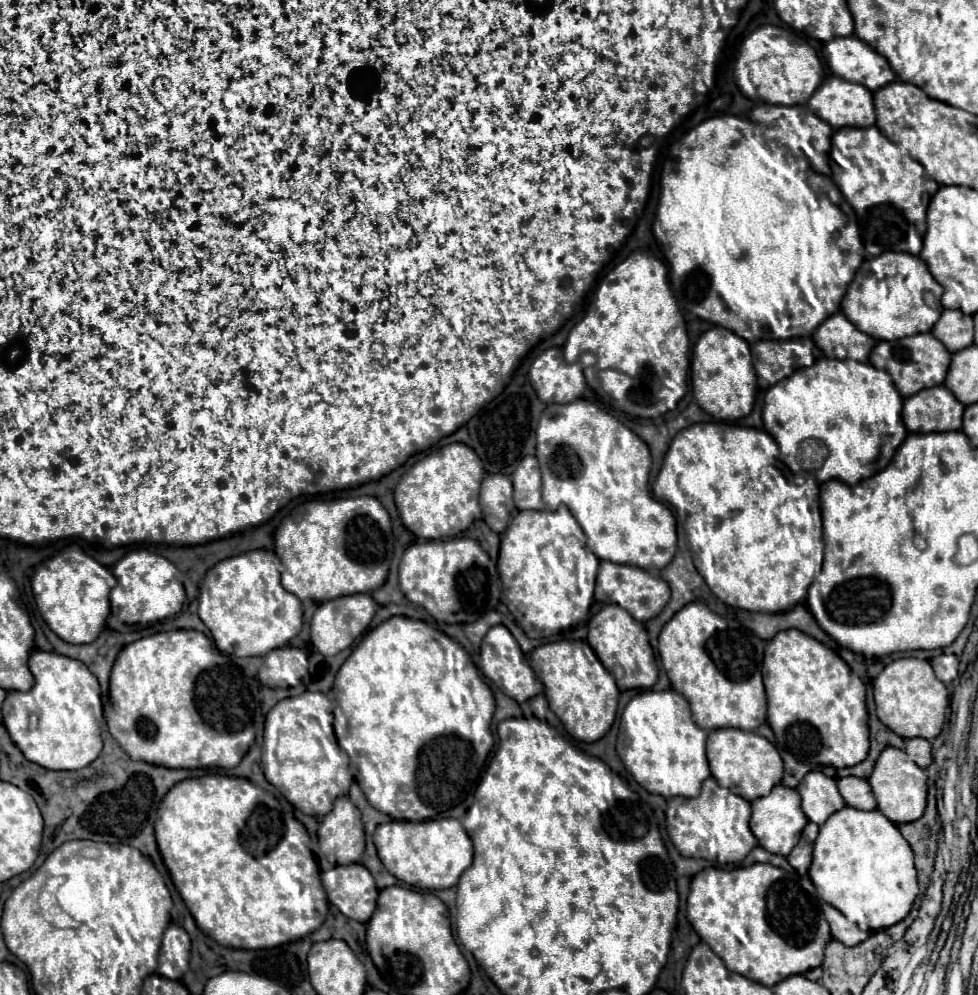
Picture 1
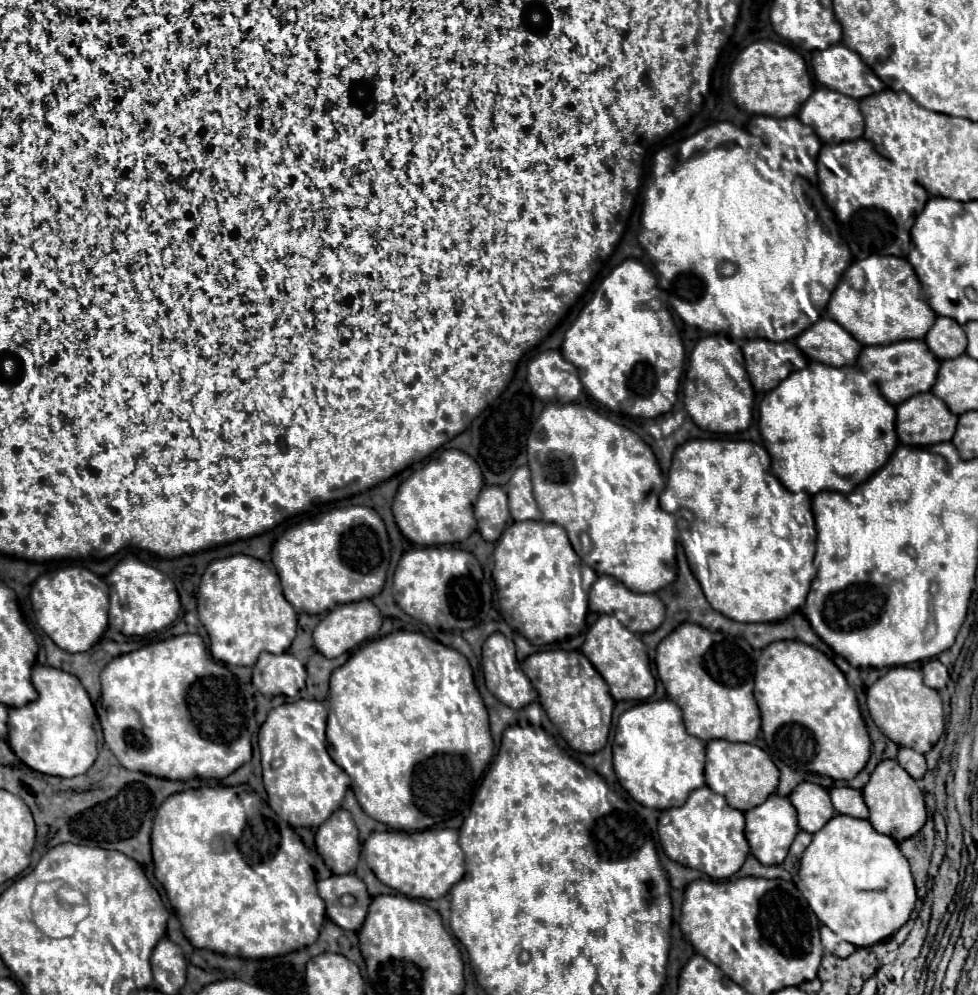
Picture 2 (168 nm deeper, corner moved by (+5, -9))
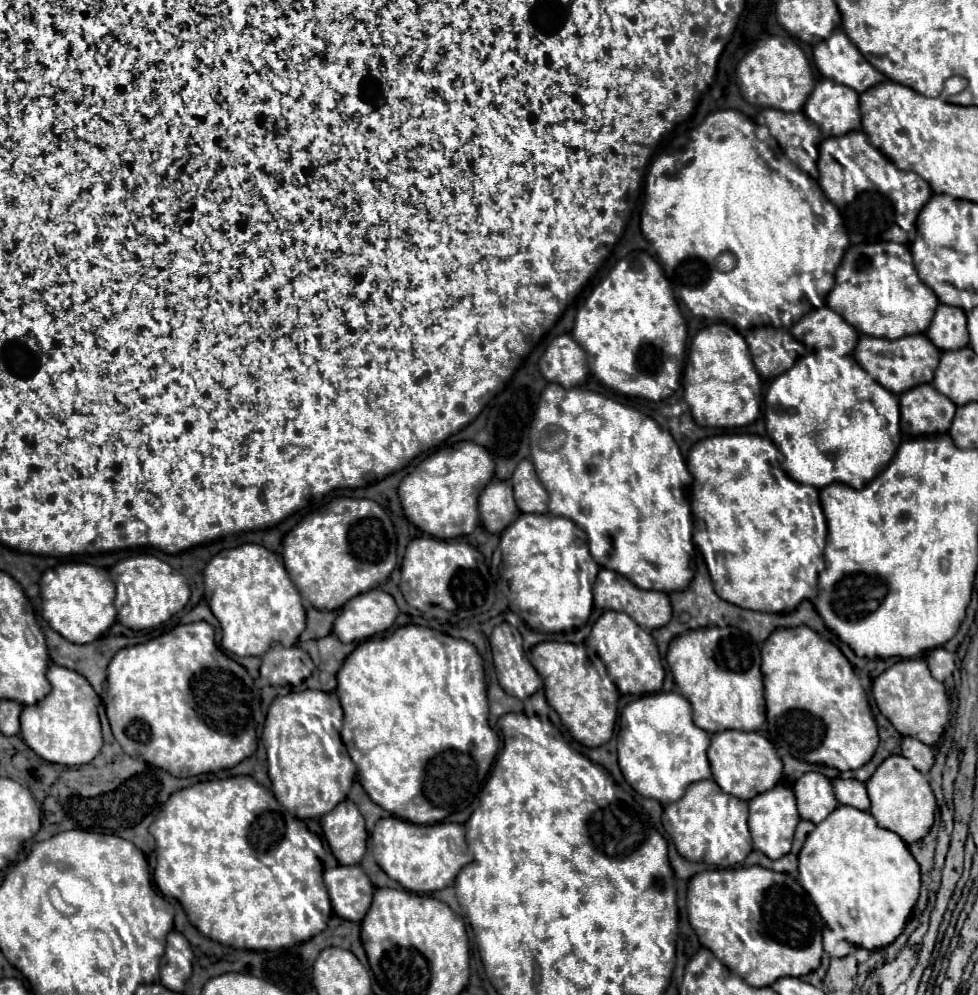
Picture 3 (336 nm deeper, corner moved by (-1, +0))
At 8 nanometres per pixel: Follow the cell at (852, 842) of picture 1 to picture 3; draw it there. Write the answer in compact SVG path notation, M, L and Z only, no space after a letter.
M838 805L824 823L816 825L798 855L798 863L798 881L824 919L824 929L830 927L848 943L866 949L884 947L902 933L920 893L920 867L916 859L912 859L908 845L894 831L880 827L868 811L848 805Z

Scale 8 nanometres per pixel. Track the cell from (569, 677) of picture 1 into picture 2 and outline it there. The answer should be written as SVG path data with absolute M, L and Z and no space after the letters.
M566 650L536 652L522 662L522 670L530 678L548 718L560 730L562 738L568 742L572 750L592 754L606 746L612 724L614 700L602 676L594 672L594 668L586 670L582 666L580 652L566 652Z

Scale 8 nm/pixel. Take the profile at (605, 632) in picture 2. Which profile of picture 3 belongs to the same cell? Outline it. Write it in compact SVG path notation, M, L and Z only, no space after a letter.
M606 611L592 627L590 637L586 639L586 647L594 649L598 657L604 661L610 679L618 687L620 693L632 693L632 695L644 695L644 693L656 693L662 687L664 681L664 667L658 653L658 647L650 635L650 631L644 631L634 619L622 611Z

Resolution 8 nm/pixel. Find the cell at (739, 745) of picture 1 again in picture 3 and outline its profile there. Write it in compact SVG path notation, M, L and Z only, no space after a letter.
M720 731L710 739L708 761L714 781L730 795L750 801L756 795L772 789L782 777L782 761L776 755L776 747L760 733L746 731Z

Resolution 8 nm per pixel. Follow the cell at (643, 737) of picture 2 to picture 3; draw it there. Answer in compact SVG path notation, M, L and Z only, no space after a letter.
M674 691L644 695L644 697L628 703L620 715L618 763L620 763L622 775L636 793L640 793L642 797L658 799L662 805L674 803L676 799L680 799L680 795L684 795L684 791L690 783L710 779L710 763L706 757L708 745L710 745L710 735L704 729L694 725L690 703Z

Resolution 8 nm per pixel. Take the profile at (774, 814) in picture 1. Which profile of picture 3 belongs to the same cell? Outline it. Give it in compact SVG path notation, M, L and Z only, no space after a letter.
M776 785L774 789L770 789L766 793L760 793L756 799L750 801L748 827L750 827L754 849L762 851L770 859L780 859L786 853L790 853L792 837L794 837L794 831L796 831L798 823L800 823L800 815L796 811L796 797L792 787Z

